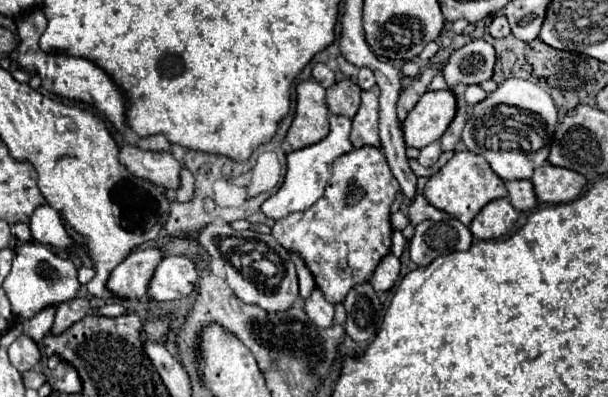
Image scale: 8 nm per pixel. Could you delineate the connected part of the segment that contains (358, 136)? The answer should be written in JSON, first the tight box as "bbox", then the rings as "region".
{"bbox":[350,85,380,147],"region":[[[374,85],[372,89],[366,89],[360,93],[362,95],[362,105],[352,119],[352,135],[350,141],[354,147],[380,147],[380,137],[378,137],[378,95],[380,89]]]}

